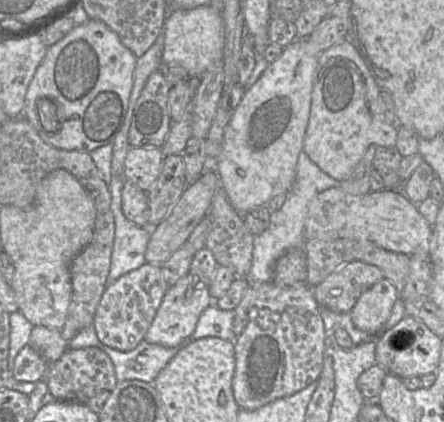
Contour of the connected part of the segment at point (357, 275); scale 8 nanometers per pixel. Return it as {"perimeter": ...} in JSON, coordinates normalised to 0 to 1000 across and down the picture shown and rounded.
{"perimeter":[[[815,618],[784,621],[703,682],[718,727],[788,742],[811,701],[865,659],[860,642]]]}

